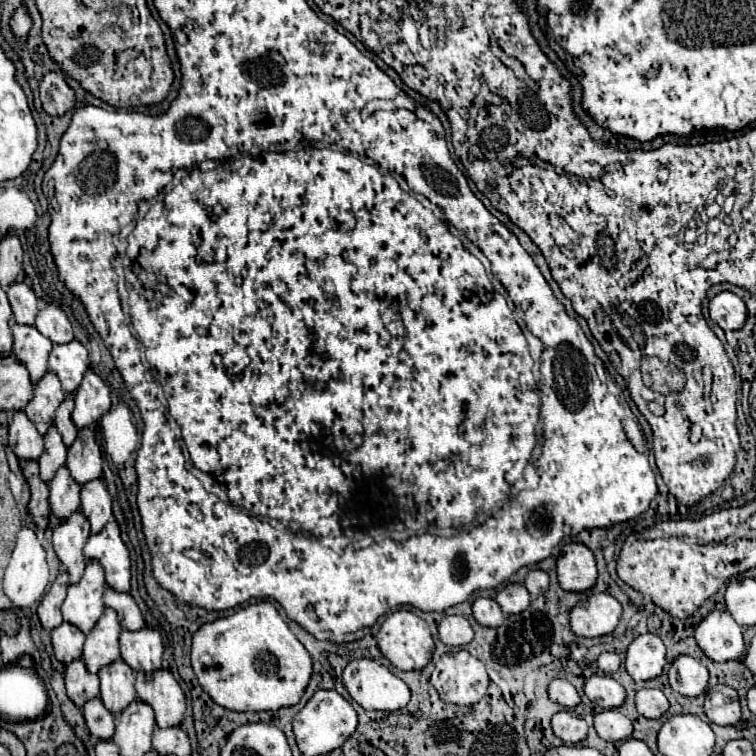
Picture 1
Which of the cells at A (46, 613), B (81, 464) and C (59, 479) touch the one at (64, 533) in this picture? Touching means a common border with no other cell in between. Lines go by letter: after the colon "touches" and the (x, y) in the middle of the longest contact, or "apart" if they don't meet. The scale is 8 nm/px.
A: touches (68, 574)
B: apart
C: touches (70, 514)

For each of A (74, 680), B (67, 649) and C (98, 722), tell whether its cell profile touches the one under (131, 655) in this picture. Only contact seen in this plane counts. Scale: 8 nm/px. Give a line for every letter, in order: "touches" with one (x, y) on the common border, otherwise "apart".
A: apart
B: apart
C: apart

